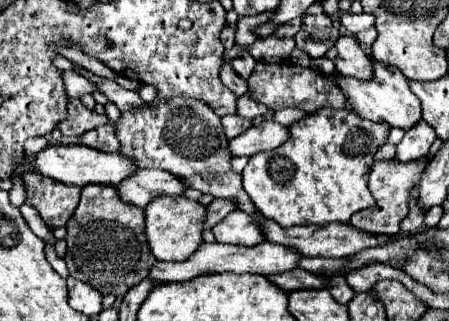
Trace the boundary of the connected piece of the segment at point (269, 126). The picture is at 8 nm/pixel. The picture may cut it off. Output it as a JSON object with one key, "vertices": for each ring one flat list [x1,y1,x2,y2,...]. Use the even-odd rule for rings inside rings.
{"vertices":[[268,120,268,122,260,122,258,126,248,128,240,136,232,138,228,142,228,150,232,156,254,156,262,150,278,148,278,144,286,142,286,136,288,136,286,126,282,126,274,120]]}

